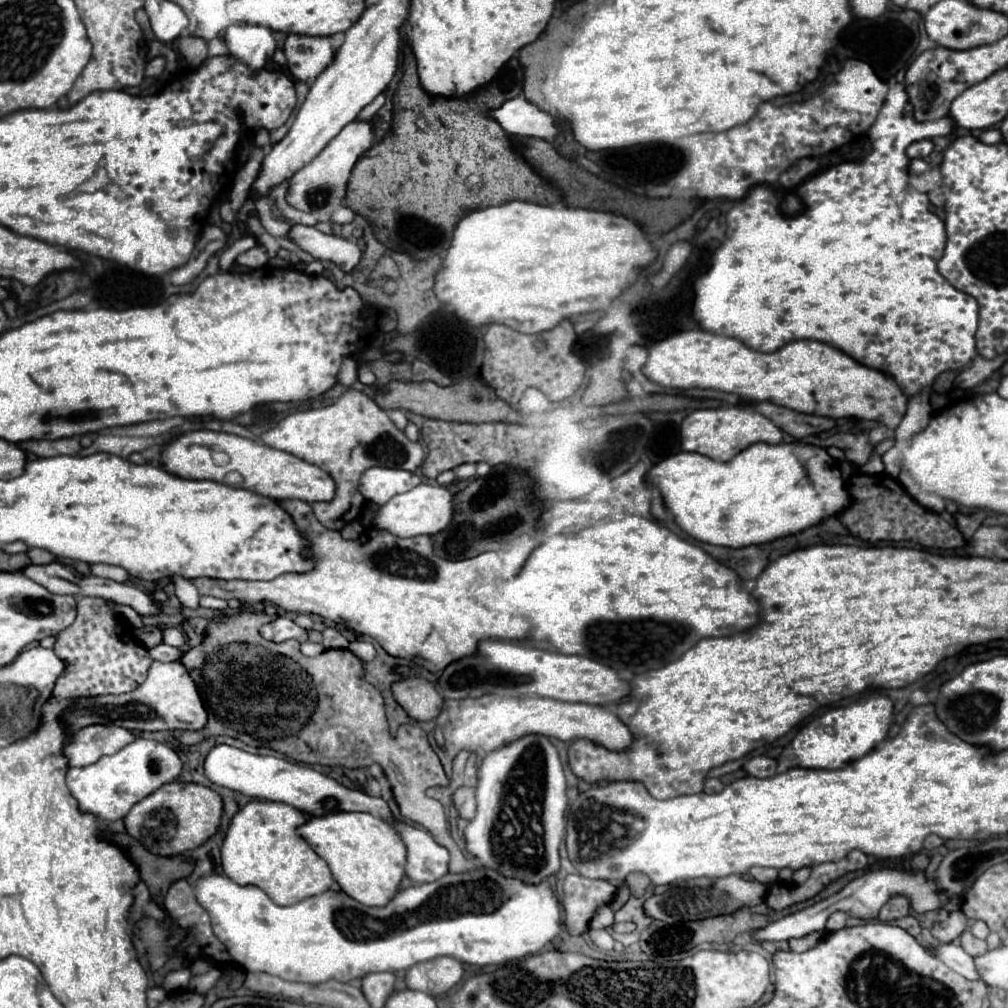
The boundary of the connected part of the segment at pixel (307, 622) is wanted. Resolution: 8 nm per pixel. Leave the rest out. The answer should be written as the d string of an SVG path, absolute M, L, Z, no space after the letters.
M296 615L296 617L294 617L294 623L300 625L300 627L304 627L306 630L317 630L320 632L326 627L323 622L312 621L310 615Z

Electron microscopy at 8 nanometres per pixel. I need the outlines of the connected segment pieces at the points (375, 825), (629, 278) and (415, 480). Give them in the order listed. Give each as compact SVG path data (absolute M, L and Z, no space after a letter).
M326 799L324 807L326 813L320 817L310 815L306 823L296 829L298 835L328 863L334 879L346 895L354 897L362 905L386 905L396 895L404 877L406 849L400 835L388 821L370 813L338 811L338 803L334 799Z
M510 201L470 211L460 219L446 259L436 273L434 293L440 303L452 305L456 317L470 327L502 323L520 333L540 333L556 327L566 317L606 309L612 299L636 281L638 269L654 259L656 251L646 233L622 215L574 209L562 203L536 205Z
M372 467L360 477L360 493L364 499L384 505L390 497L398 493L406 493L422 483L422 477L404 469L388 469L388 467Z

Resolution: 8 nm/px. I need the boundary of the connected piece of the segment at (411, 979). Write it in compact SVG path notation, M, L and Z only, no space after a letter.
M436 957L432 961L418 963L406 971L406 987L418 989L430 995L442 995L460 983L464 975L462 963L452 957Z

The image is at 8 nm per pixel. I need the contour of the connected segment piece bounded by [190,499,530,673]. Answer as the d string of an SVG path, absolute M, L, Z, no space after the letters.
M288 499L288 501L280 501L280 505L282 509L286 509L286 513L290 513L302 537L306 537L308 547L302 551L302 555L314 561L314 569L310 569L310 573L284 573L282 577L276 577L274 581L238 581L238 579L218 581L210 577L190 579L200 591L200 595L214 595L220 599L236 597L244 603L268 601L286 611L316 613L324 617L326 621L332 621L336 625L356 631L358 635L368 635L376 639L394 657L416 659L418 665L426 667L432 673L442 671L448 663L460 657L476 653L476 645L482 639L494 637L494 639L520 641L530 631L530 623L526 619L518 619L518 617L498 619L496 613L482 609L472 599L472 591L478 587L478 583L494 581L500 575L500 561L496 553L490 551L490 553L480 553L478 557L472 557L472 559L448 561L432 553L430 537L400 539L400 537L394 537L392 533L378 531L378 529L368 529L358 539L344 539L340 531L326 529L314 517L310 503Z

